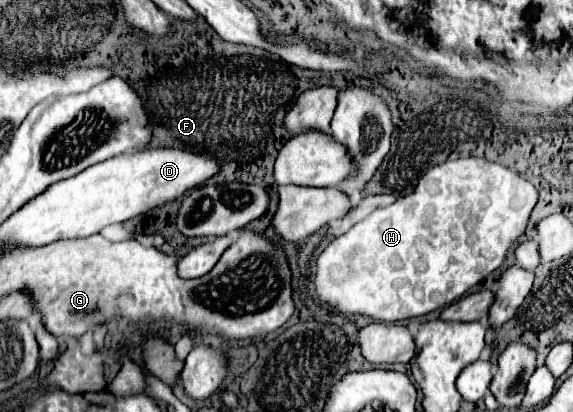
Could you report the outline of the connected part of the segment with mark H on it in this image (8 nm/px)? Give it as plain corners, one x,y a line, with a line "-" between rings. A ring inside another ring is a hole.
457,158
457,160
445,162
445,164
437,164
431,170
427,170
427,174
419,180
419,184
415,186
415,190
411,194
399,198
395,204
391,204
387,208
379,208
379,210
371,212
365,220
355,224
343,236
335,238
321,252
321,256
317,258
317,276
315,276
317,298
323,304
335,308
341,314
345,314
345,312
347,314
365,314
365,316
371,316
371,318
381,320
381,322
399,322
399,320
405,320
405,318
415,318
415,316
429,314
437,308
445,308
451,302
455,302
457,298
461,298
469,288
483,282
491,272
495,272
503,264
509,248
519,240
519,236
525,234
529,214
535,208
537,200
539,200
539,194
537,194
537,188
531,182
527,182
523,176
519,176
517,172
513,172
513,170
509,170
509,168
505,168
497,162
489,162
485,158

